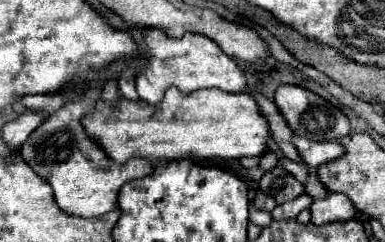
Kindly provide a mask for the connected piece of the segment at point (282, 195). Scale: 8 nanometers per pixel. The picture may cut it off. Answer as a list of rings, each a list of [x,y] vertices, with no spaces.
[[[279,165],[273,171],[269,171],[261,177],[259,189],[263,193],[271,195],[273,199],[277,199],[277,205],[281,205],[285,201],[291,201],[291,199],[295,199],[303,193],[303,185]]]

